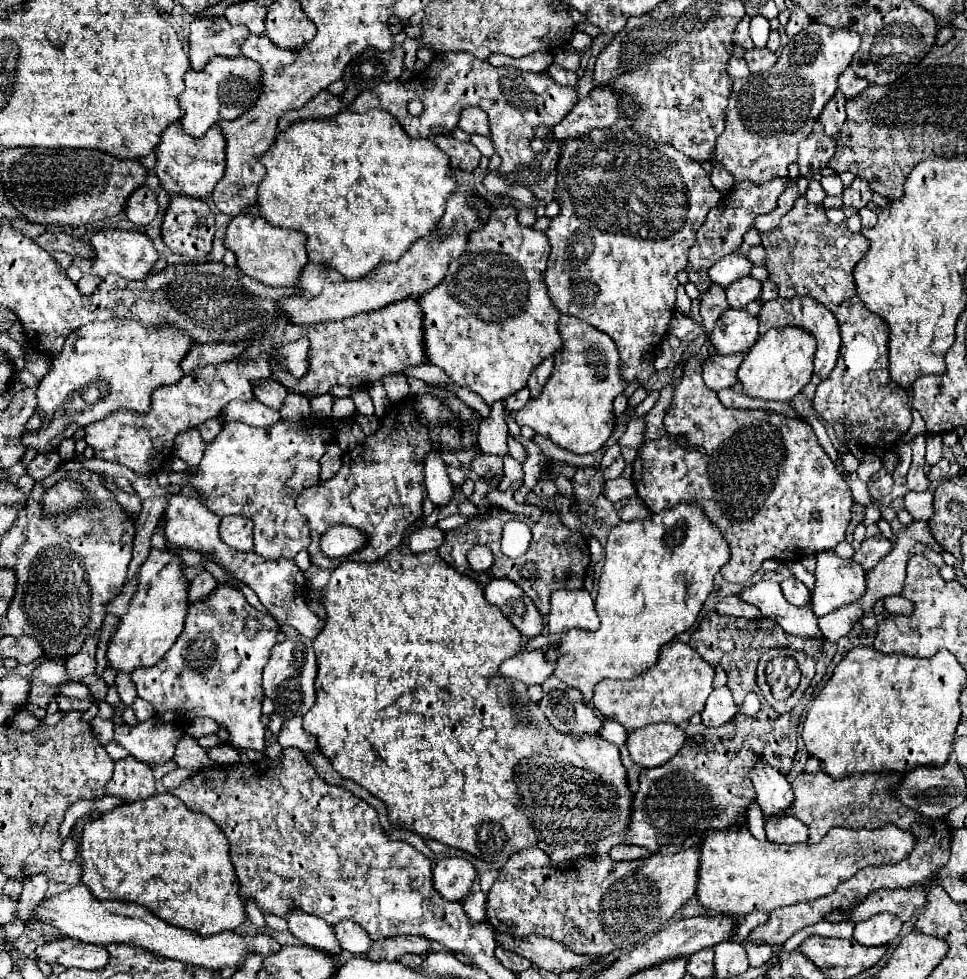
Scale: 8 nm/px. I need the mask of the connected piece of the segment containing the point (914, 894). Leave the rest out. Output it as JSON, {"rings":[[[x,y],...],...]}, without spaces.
{"rings":[[[917,885],[915,889],[895,889],[885,891],[879,889],[871,893],[863,903],[857,903],[851,911],[851,921],[859,923],[877,913],[897,915],[901,921],[907,921],[921,905],[925,903],[925,885]]]}

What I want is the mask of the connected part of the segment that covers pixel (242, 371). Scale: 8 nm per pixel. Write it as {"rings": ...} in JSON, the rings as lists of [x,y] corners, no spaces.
{"rings":[[[261,353],[257,361],[225,361],[197,369],[191,375],[185,375],[175,385],[165,385],[153,391],[153,405],[147,415],[128,410],[115,411],[101,421],[95,421],[85,427],[85,441],[93,447],[97,459],[113,461],[127,465],[139,477],[155,475],[173,455],[173,441],[181,431],[193,429],[205,423],[211,417],[217,417],[231,399],[251,401],[253,399],[253,381],[271,379],[271,355]]]}

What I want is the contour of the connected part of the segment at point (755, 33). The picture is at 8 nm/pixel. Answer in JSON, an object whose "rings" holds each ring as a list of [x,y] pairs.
{"rings":[[[753,17],[751,19],[751,31],[749,31],[755,47],[765,47],[769,39],[769,21],[765,17]]]}

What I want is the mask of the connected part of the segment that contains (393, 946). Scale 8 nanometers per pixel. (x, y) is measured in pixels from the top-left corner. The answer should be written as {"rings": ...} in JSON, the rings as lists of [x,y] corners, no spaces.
{"rings":[[[391,937],[383,941],[375,941],[371,949],[367,951],[367,959],[371,961],[397,961],[405,953],[417,953],[423,955],[431,947],[431,941],[423,937]]]}

